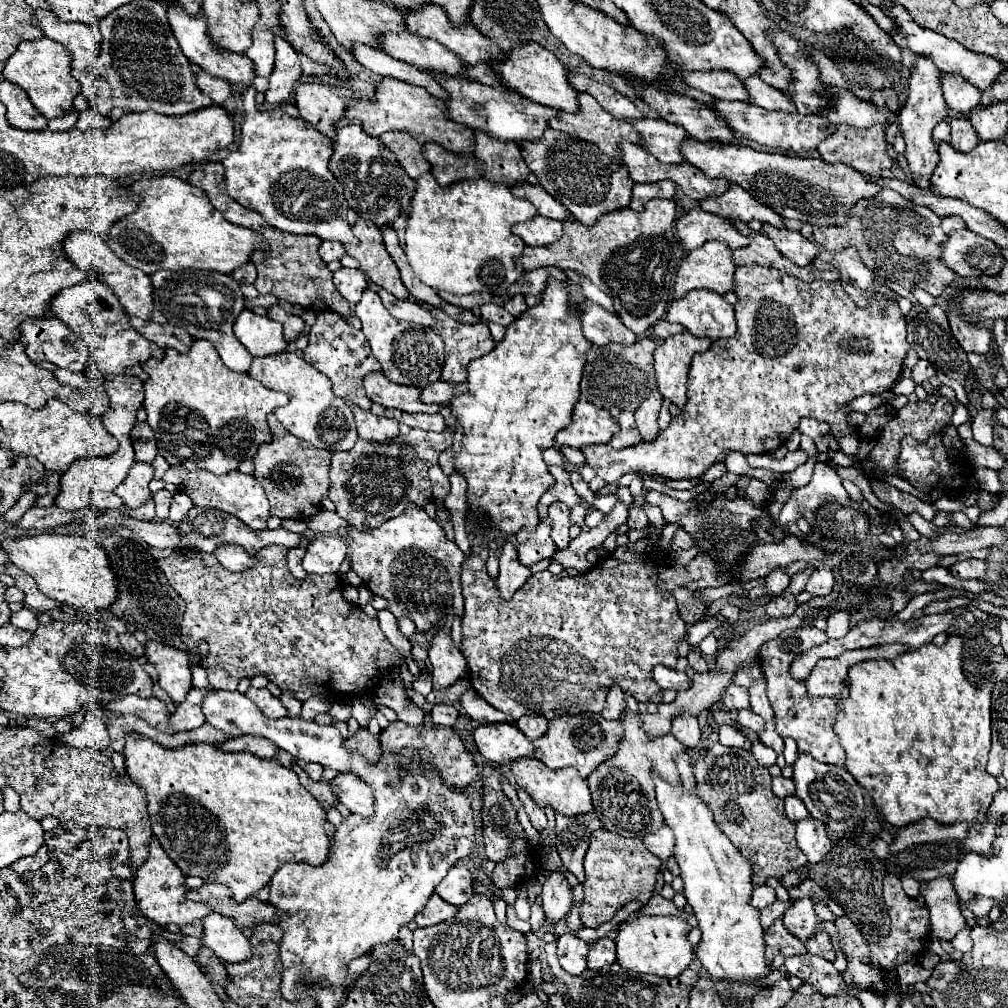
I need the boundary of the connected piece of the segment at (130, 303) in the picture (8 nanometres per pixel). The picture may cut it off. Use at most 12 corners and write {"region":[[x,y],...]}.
{"region":[[73,231],[65,255],[101,271],[131,317],[153,313],[151,277],[123,263],[109,245]]}

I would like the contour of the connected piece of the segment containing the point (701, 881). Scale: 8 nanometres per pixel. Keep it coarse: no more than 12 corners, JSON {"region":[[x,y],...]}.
{"region":[[653,783],[695,955],[733,1001],[769,989],[751,865],[685,787]]}

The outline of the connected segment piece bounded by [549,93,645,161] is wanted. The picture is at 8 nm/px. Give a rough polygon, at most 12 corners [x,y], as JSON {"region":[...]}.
{"region":[[579,93],[579,113],[549,121],[619,161],[621,141],[645,145],[629,121]]}

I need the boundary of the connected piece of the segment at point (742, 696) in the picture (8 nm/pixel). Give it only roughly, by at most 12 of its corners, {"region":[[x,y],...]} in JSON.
{"region":[[729,685],[723,693],[727,709],[747,709],[745,687]]}

